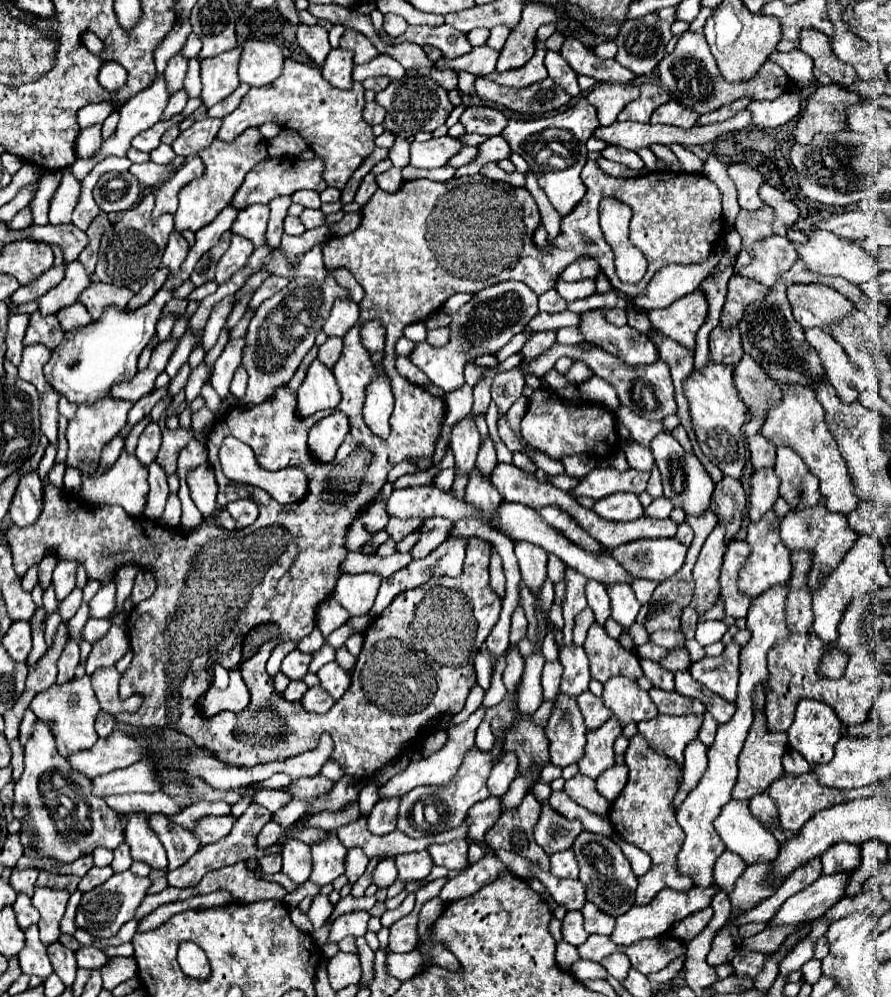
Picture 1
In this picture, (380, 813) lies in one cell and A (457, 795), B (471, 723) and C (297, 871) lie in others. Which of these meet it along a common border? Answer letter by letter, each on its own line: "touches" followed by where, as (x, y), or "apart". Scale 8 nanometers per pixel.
A: touches (397, 812)
B: touches (390, 796)
C: apart

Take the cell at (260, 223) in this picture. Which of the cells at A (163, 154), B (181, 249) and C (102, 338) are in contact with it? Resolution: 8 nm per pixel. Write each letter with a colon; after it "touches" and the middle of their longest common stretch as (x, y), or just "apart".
A: apart
B: apart
C: touches (234, 220)

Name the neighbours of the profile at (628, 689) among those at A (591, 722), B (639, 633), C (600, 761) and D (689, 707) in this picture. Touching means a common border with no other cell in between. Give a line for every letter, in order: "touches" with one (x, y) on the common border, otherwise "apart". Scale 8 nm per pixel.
A: touches (606, 706)
B: apart
C: touches (617, 720)
D: touches (652, 702)

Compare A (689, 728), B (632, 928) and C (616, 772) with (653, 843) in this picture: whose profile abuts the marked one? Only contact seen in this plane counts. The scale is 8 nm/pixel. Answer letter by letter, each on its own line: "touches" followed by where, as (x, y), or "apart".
A: touches (657, 751)
B: touches (663, 889)
C: touches (625, 785)

